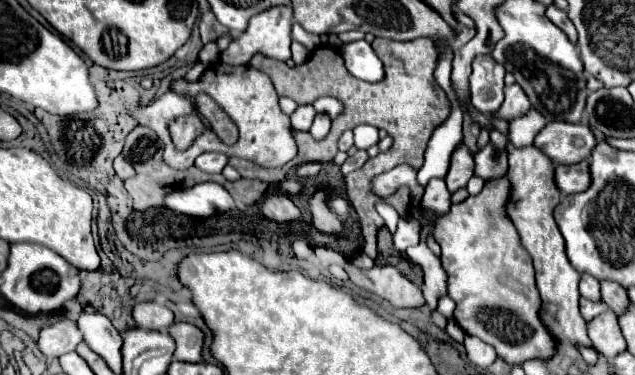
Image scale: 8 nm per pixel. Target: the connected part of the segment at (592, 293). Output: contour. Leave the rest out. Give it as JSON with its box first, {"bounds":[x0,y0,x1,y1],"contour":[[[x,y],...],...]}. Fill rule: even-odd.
{"bounds":[579,274,601,300],"contour":[[[581,274],[579,292],[581,292],[583,298],[599,300],[599,298],[601,298],[601,294],[599,294],[599,280],[595,280],[591,274]]]}

